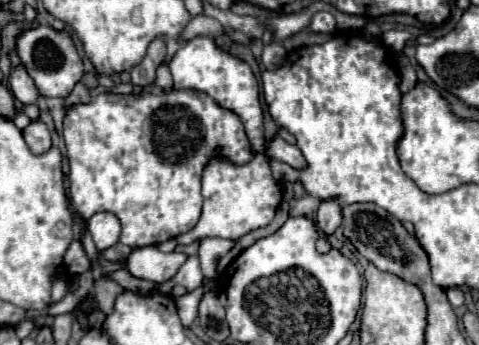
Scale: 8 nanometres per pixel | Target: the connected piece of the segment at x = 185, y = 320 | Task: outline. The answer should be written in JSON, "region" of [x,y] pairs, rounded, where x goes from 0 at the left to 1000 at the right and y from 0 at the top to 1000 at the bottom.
{"region":[[[413,835],[413,841],[405,841],[401,852],[376,858],[376,864],[367,870],[372,916],[376,916],[376,928],[380,928],[380,939],[384,939],[388,951],[392,951],[392,945],[405,933],[405,922],[413,916],[413,875],[418,875],[426,841],[430,841],[430,835]]]}

